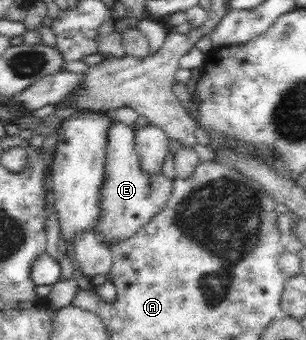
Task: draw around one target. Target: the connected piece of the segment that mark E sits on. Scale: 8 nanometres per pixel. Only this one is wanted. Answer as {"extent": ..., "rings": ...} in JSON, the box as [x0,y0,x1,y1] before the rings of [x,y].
{"extent":[96,120,173,245],"rings":[[[114,120],[107,129],[107,142],[105,178],[100,198],[102,215],[96,233],[109,245],[113,240],[133,235],[137,228],[149,221],[149,218],[153,218],[153,215],[157,215],[171,197],[173,181],[164,178],[154,179],[141,172],[133,127]]]}

